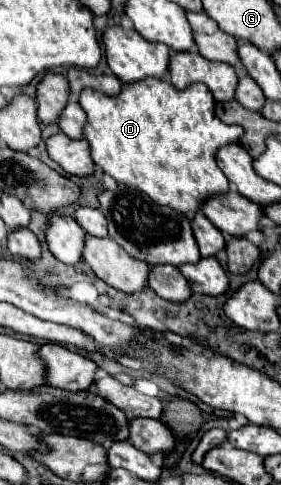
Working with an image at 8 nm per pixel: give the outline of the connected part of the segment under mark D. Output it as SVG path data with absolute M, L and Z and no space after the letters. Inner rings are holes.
M138 80L136 84L128 86L122 84L118 96L108 96L92 88L84 88L80 92L78 104L88 118L84 124L84 138L90 144L92 160L116 182L134 186L148 194L156 204L186 212L190 218L194 218L206 198L228 192L228 180L218 170L214 154L218 148L236 142L244 130L238 124L224 124L216 116L214 96L204 84L190 84L190 88L176 90L166 80Z

